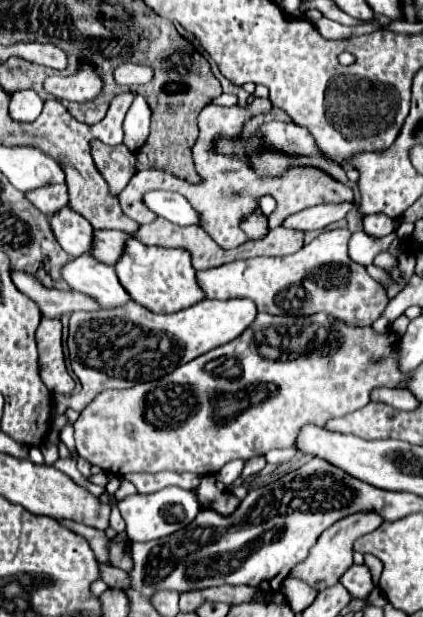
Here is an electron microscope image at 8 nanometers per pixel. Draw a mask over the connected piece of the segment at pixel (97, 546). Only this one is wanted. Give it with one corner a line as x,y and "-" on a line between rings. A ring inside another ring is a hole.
61,520
61,524
67,526
71,532
77,532
79,536
83,536
89,542
91,550
95,552
97,560
101,564
109,564
111,566
111,562
109,562
109,538
107,538
105,532
89,528
89,526
83,526
83,524
77,524
77,522
71,522
71,520

